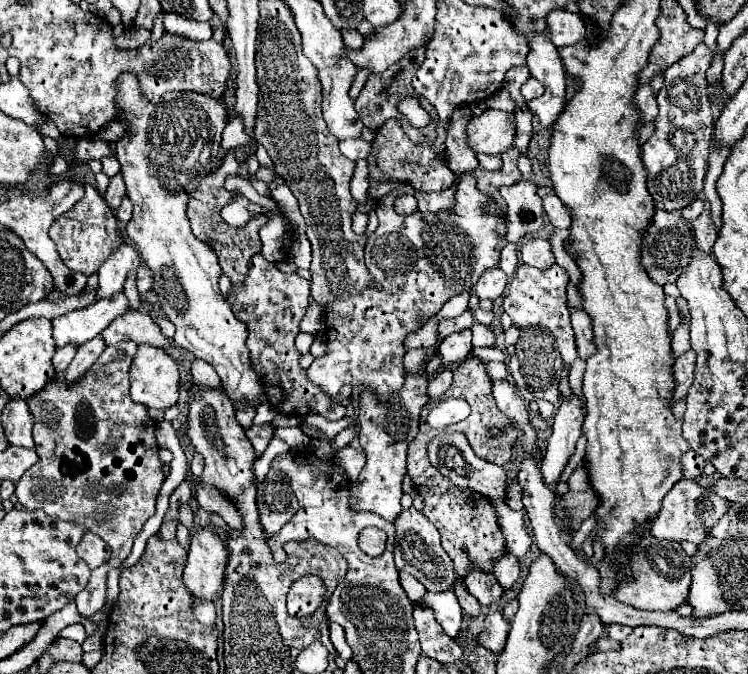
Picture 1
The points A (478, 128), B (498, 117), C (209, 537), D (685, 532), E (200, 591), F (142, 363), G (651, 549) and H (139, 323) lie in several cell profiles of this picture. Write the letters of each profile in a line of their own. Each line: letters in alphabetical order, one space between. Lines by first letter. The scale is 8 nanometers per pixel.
A B
C E
D
F
G
H

